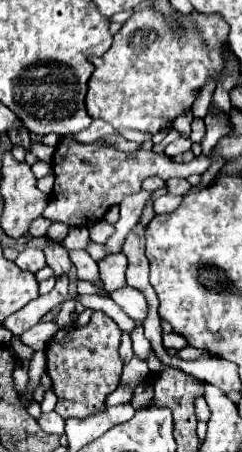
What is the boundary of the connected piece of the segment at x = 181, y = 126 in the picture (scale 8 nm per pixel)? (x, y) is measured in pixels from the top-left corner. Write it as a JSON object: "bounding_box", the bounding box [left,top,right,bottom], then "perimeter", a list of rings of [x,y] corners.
{"bounding_box":[171,111,193,137],"perimeter":[[[187,111],[187,113],[179,115],[179,117],[171,123],[171,127],[173,127],[175,131],[179,131],[183,137],[189,137],[189,133],[191,133],[191,121],[193,121],[193,115],[191,115],[191,111]]]}

